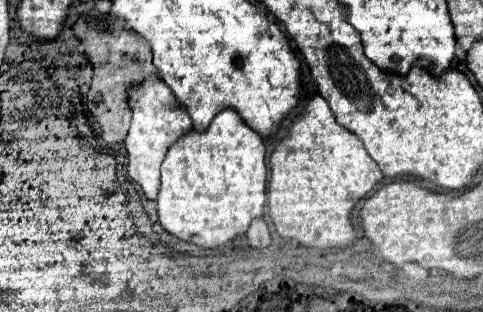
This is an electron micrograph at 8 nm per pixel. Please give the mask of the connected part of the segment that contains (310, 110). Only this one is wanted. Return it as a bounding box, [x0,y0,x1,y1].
[269,96,383,250]

